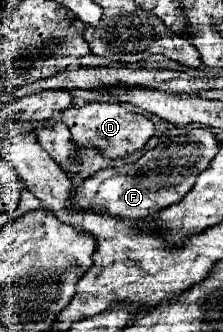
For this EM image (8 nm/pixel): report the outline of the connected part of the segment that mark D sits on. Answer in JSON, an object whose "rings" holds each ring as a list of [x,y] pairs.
{"rings":[[[86,103],[82,107],[68,107],[60,119],[68,125],[72,141],[82,147],[96,147],[110,159],[126,157],[144,147],[144,143],[156,135],[152,121],[136,111],[128,111],[118,103]]]}

